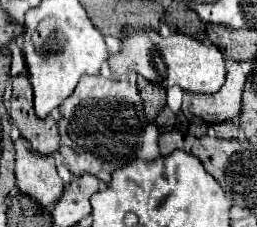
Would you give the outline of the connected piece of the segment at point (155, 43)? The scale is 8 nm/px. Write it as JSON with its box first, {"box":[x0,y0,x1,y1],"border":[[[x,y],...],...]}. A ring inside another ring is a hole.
{"box":[121,29,225,93],"border":[[[139,29],[121,41],[121,53],[131,57],[137,73],[163,87],[179,85],[181,89],[193,93],[215,93],[225,83],[225,59],[221,51],[185,33],[171,33],[169,37],[163,37],[153,29],[149,29],[149,33]]]}

